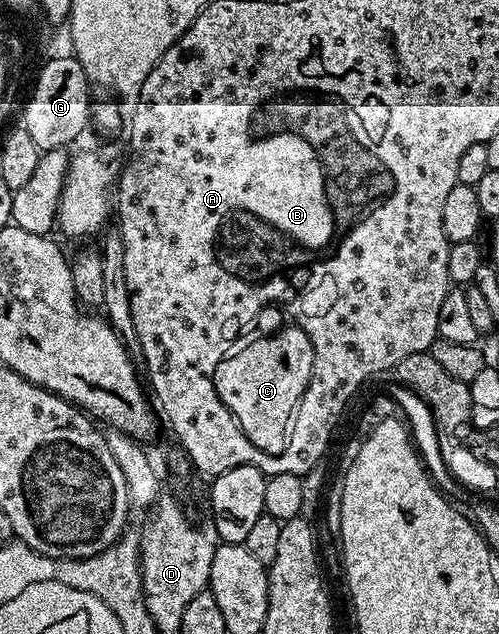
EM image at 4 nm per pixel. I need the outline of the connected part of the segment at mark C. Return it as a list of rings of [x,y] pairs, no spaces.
[[[298,324],[290,325],[248,346],[240,345],[219,361],[215,373],[217,396],[225,408],[229,408],[247,439],[263,454],[285,452],[295,410],[309,384],[315,363],[309,336]]]

